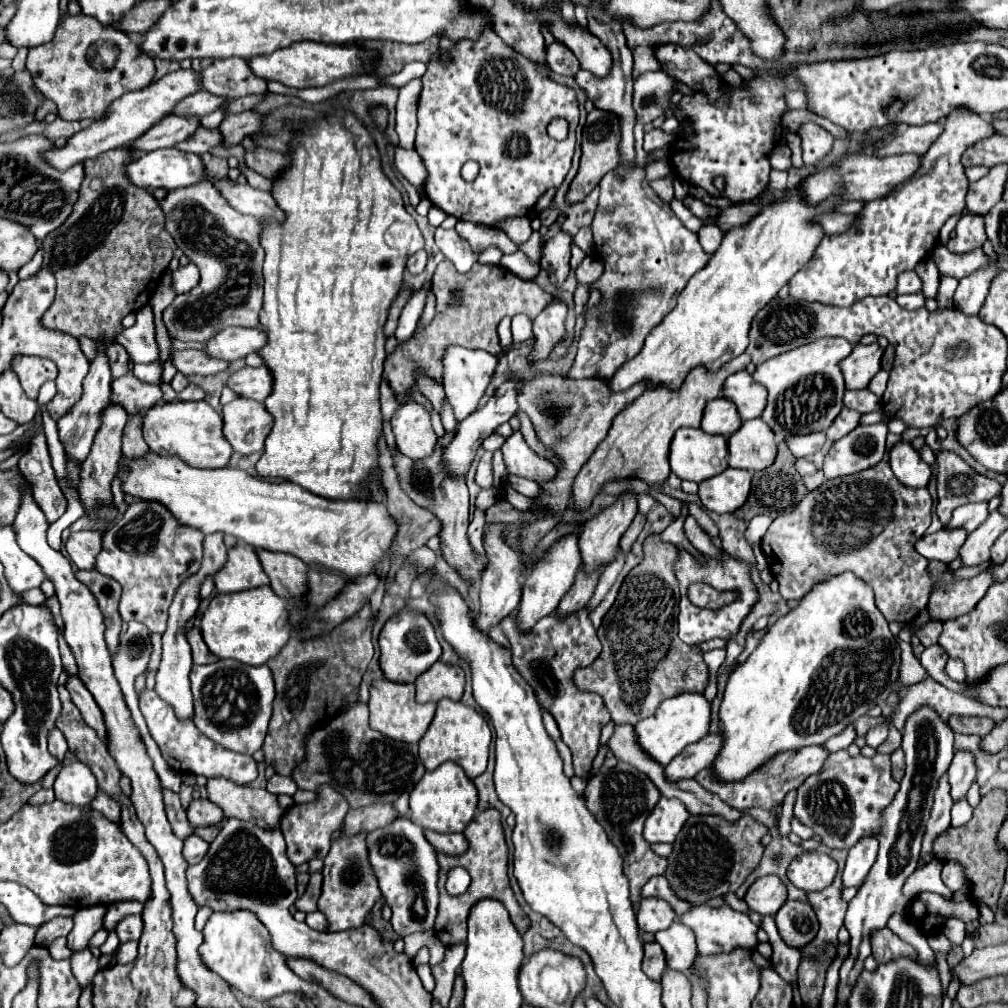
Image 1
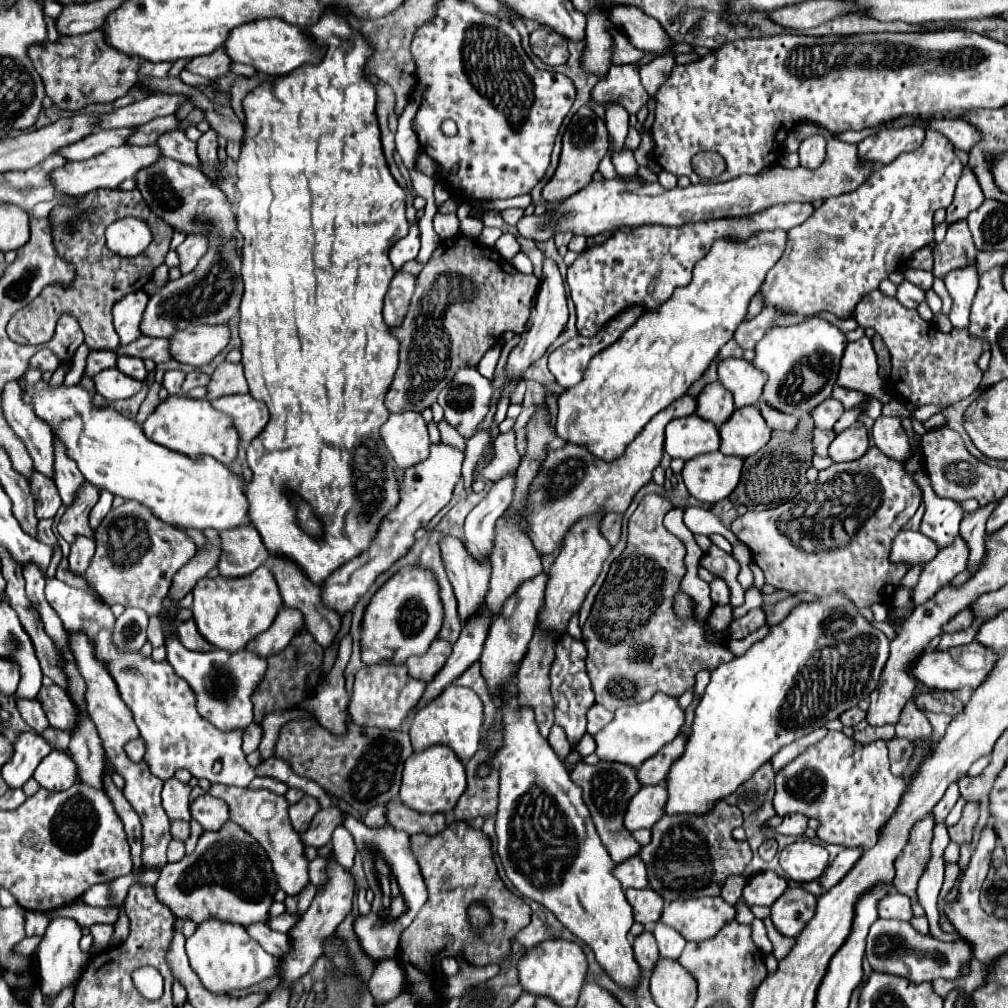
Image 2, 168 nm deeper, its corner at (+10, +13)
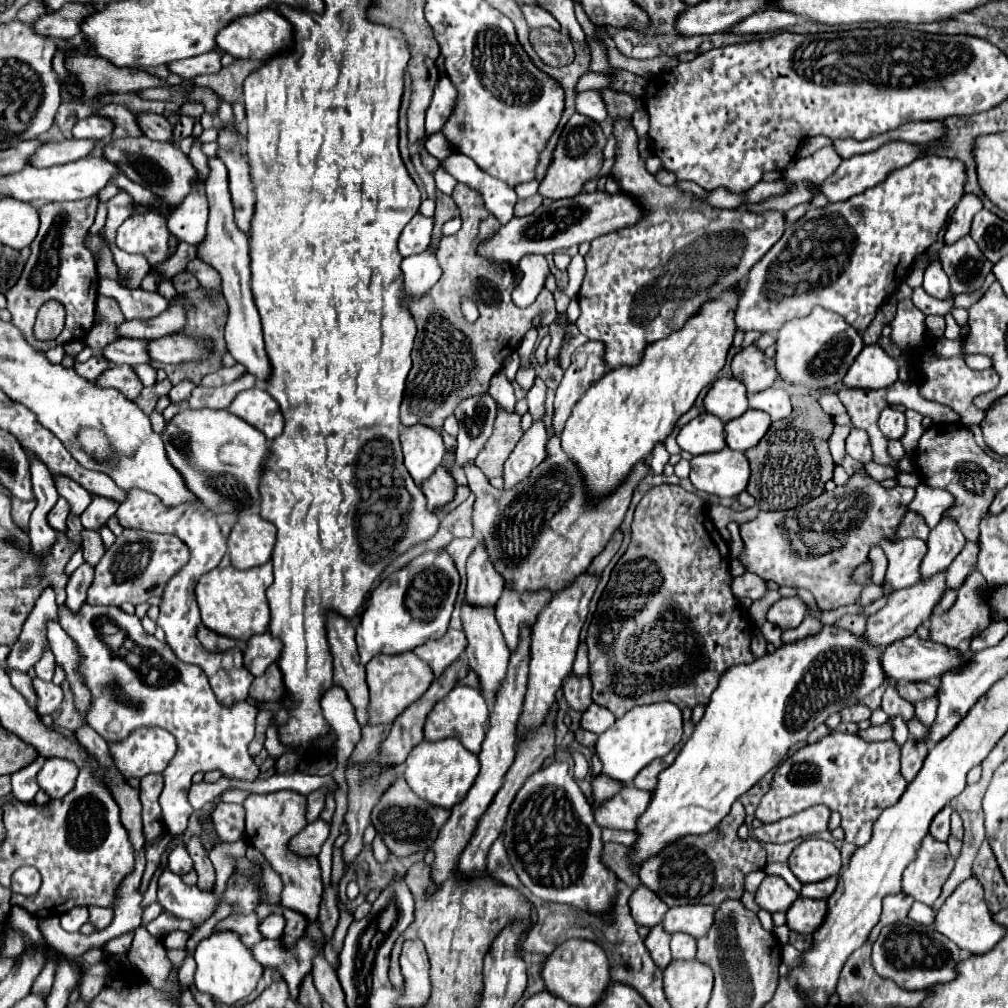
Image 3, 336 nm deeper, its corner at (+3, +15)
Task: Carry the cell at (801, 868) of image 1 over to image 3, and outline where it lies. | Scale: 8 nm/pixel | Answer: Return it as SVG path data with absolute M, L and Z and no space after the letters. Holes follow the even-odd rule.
M812 837L802 841L792 851L788 865L792 873L798 877L798 881L804 885L838 875L842 861L840 861L840 851L834 843Z

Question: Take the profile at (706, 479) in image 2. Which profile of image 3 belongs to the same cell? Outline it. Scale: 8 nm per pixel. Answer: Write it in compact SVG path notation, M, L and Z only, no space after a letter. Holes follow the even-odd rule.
M722 449L716 453L696 455L690 461L690 481L698 491L718 495L718 497L736 497L740 495L750 477L750 467L744 453L732 449Z

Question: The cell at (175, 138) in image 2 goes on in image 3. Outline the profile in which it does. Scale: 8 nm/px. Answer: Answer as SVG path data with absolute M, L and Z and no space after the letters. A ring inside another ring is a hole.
M142 111L136 113L136 123L140 125L142 133L148 139L156 139L156 141L172 141L172 125L166 121L166 117L156 115L152 111Z

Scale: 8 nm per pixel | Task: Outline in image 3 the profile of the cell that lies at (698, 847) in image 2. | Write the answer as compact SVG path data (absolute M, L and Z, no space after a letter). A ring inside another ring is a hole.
M736 801L728 817L724 817L710 833L682 837L680 841L668 845L660 855L648 859L638 871L642 885L652 889L668 907L686 903L718 905L724 899L740 899L744 893L744 877L752 871L764 869L766 865L766 849L756 839L740 839L736 835L742 823L744 807Z

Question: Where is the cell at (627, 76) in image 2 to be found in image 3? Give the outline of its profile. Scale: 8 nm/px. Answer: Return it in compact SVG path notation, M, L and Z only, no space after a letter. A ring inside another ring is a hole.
M584 91L576 95L576 113L590 117L592 121L600 123L606 119L606 107L598 91Z

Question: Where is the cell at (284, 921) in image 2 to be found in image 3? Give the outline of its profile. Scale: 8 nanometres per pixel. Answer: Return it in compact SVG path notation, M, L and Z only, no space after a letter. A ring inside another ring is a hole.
M270 913L266 919L260 921L260 933L264 939L278 939L284 931L284 917L280 913Z

